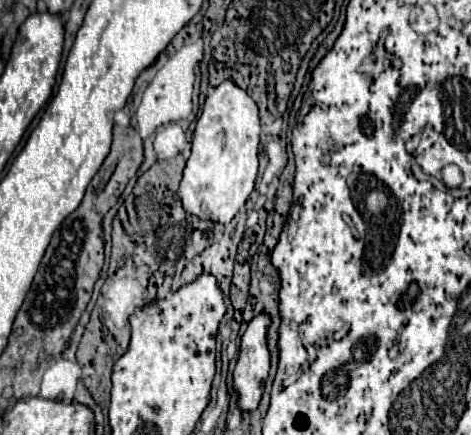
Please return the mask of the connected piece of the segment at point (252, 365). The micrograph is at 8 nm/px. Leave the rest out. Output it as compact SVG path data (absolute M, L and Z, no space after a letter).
M267 314L255 316L241 338L239 358L233 370L233 392L237 394L237 408L243 414L257 410L269 374L269 350L265 342L269 322Z

